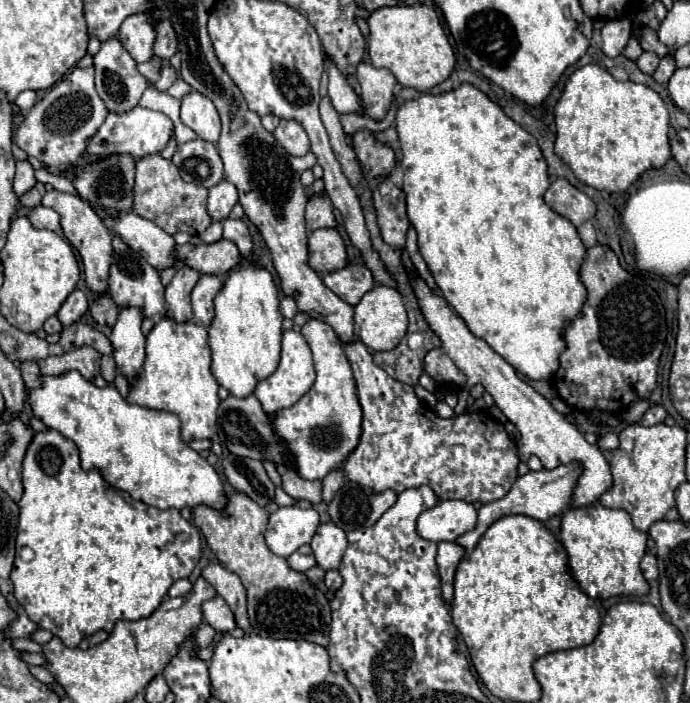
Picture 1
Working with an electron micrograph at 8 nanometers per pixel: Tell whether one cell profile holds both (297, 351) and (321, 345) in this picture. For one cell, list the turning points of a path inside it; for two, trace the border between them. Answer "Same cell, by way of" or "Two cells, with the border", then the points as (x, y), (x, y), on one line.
Two cells, with the border (292, 406), (300, 400), (302, 395), (305, 395), (310, 390), (310, 387), (312, 387), (316, 380), (313, 355), (306, 338), (301, 332)

